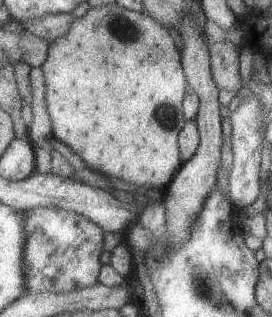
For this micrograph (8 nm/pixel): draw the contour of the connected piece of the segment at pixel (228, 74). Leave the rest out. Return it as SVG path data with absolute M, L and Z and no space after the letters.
M219 41L208 46L210 71L216 89L237 91L243 86L238 74L240 44L233 41Z

